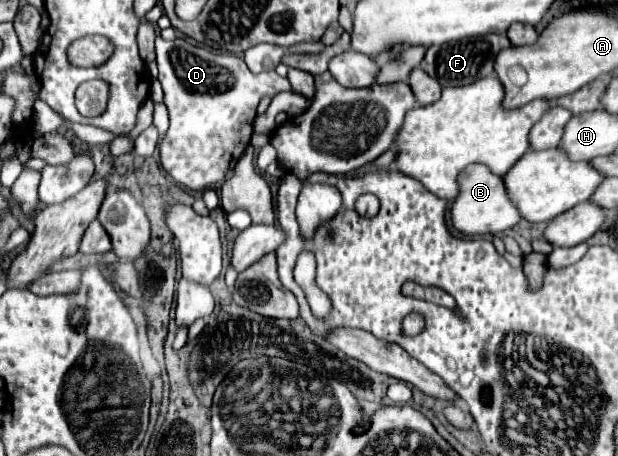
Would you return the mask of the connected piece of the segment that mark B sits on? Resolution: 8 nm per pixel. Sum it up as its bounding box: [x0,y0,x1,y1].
[451,165,521,235]

